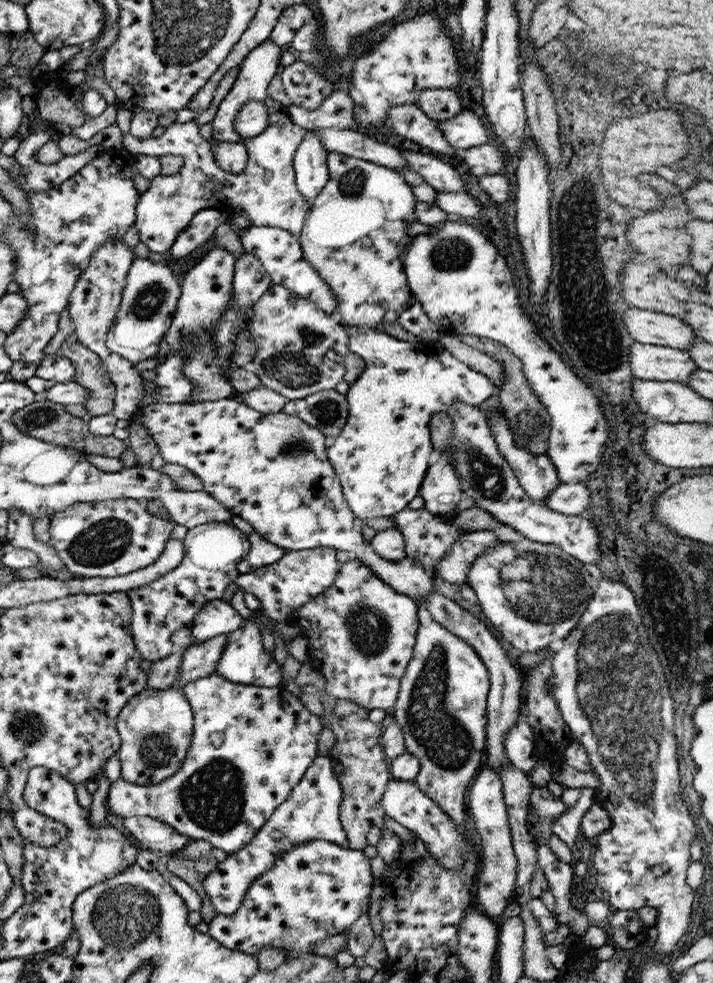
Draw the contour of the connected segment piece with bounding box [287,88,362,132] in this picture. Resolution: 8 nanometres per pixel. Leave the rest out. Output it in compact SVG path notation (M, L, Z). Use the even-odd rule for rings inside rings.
M343 88L335 90L316 110L296 105L289 105L287 109L291 121L308 132L325 127L342 131L360 130L362 126L362 122L355 118L354 102Z

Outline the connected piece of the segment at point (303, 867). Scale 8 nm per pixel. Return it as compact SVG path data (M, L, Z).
M327 839L293 846L285 850L275 864L253 882L238 912L209 923L208 934L230 950L246 954L256 955L265 946L273 946L285 950L288 960L313 956L316 945L321 940L346 932L368 913L372 882L369 858L361 850L342 847Z

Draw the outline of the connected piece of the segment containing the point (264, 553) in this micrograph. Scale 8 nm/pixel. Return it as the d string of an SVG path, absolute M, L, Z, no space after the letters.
M234 516L228 523L247 534L247 539L251 542L251 552L237 566L240 575L255 572L261 566L274 564L285 555L285 549L262 538L243 518Z

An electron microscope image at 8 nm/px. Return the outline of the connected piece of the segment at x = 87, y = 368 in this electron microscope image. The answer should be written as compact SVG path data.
M71 336L57 352L75 366L73 380L89 390L89 398L84 402L90 416L113 414L115 386L103 369L102 361L94 352L85 348Z

